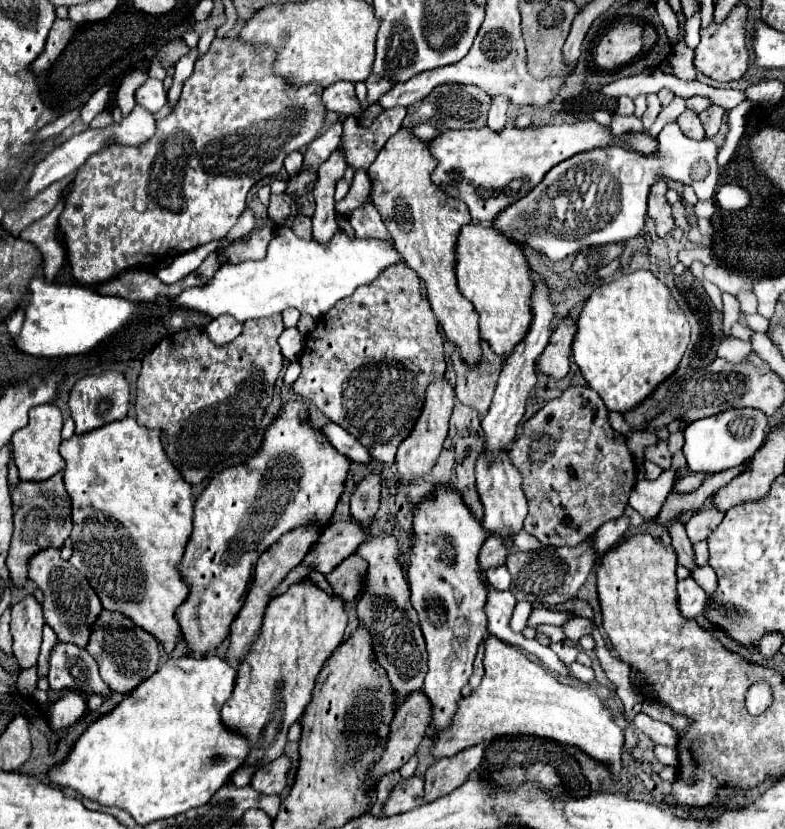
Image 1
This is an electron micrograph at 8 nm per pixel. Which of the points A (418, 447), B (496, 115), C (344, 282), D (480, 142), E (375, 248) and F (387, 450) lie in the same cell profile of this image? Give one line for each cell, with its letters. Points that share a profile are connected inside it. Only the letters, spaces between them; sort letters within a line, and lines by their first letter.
A
B
C E
D
F

